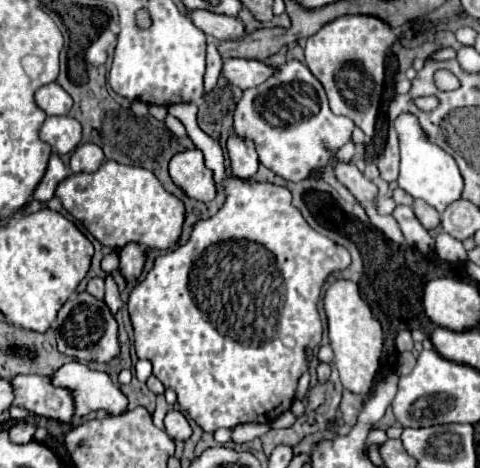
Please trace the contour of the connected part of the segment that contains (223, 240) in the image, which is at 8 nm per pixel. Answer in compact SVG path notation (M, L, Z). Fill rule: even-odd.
M174 104L168 108L168 112L172 116L176 116L186 132L188 138L194 142L194 146L198 150L202 150L204 154L204 164L208 168L212 168L214 172L214 180L216 184L220 184L226 190L226 202L224 206L216 212L216 216L208 218L208 220L198 220L198 224L194 224L194 230L190 234L190 240L184 246L178 246L174 250L170 250L168 254L162 254L156 258L154 268L146 274L146 278L142 282L138 282L128 298L128 312L130 312L130 320L132 320L132 328L134 328L134 350L138 358L146 358L152 362L154 366L154 376L168 388L172 388L178 394L178 406L180 410L188 412L190 418L204 430L204 432L216 432L218 428L226 426L226 428L234 428L238 424L244 422L264 422L270 424L274 418L278 418L282 412L290 410L290 404L294 400L294 392L296 392L296 384L300 374L308 368L306 356L304 356L304 348L310 346L318 346L322 340L322 320L320 320L320 312L318 312L318 300L320 300L320 292L324 282L336 274L342 272L344 268L350 266L348 260L348 250L344 246L334 244L332 240L328 240L326 236L314 232L306 220L302 218L302 214L292 208L292 192L284 186L274 186L274 184L266 184L266 182L250 182L250 180L240 180L236 176L226 178L224 174L224 154L222 148L218 144L218 140L210 138L208 134L204 134L196 122L196 104ZM278 288L284 288L284 302L278 302Z

